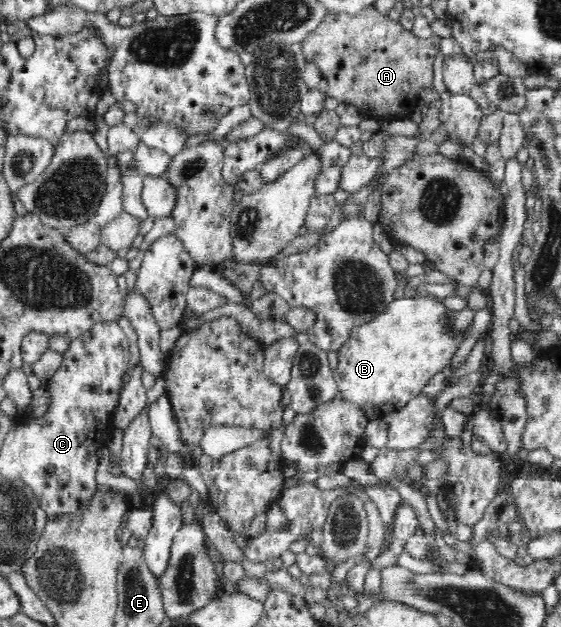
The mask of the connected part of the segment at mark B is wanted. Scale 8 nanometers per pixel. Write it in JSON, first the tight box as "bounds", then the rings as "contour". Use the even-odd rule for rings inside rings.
{"bounds":[334,296,465,418],"contour":[[[416,296],[402,297],[388,306],[383,314],[373,318],[371,322],[356,326],[351,338],[345,342],[338,352],[339,363],[334,372],[337,384],[337,396],[359,406],[362,410],[376,417],[383,418],[407,405],[415,396],[423,392],[430,378],[443,376],[443,370],[451,366],[453,356],[461,348],[465,340],[465,331],[453,329],[449,325],[449,316],[453,314],[449,306],[445,306],[439,297]]]}

